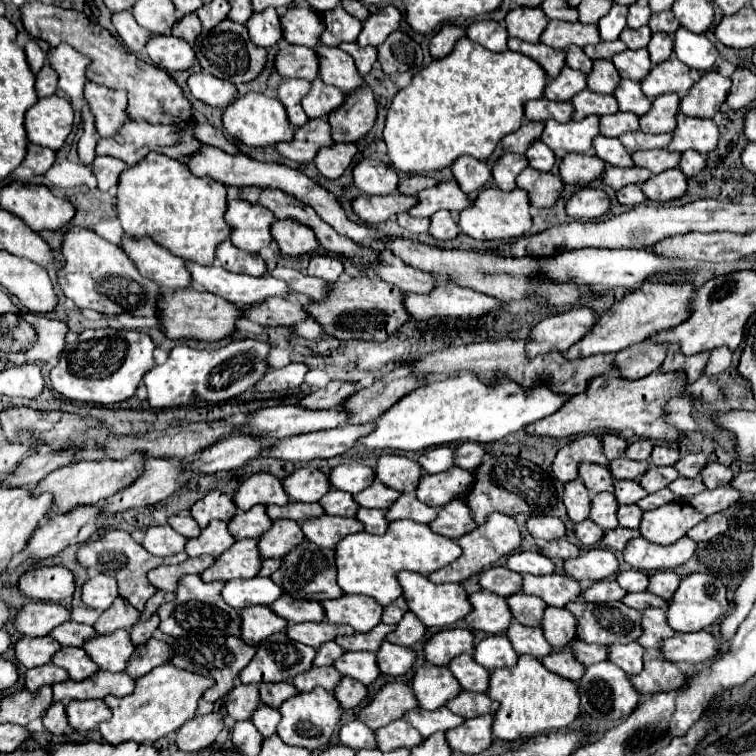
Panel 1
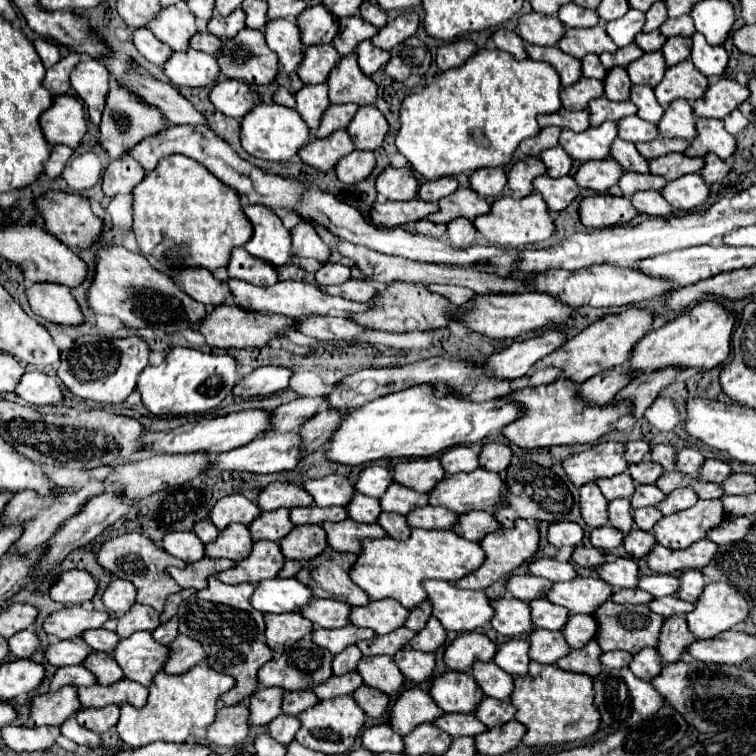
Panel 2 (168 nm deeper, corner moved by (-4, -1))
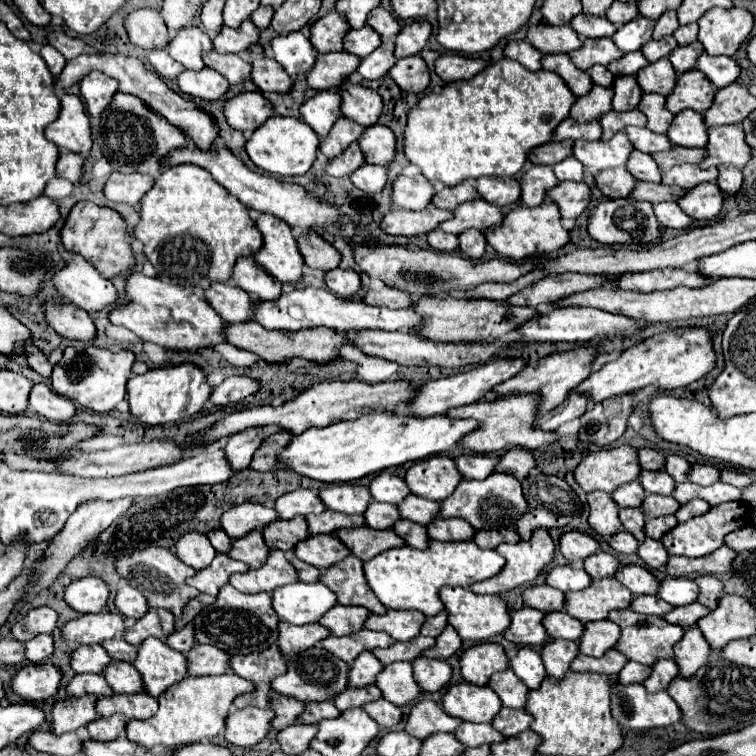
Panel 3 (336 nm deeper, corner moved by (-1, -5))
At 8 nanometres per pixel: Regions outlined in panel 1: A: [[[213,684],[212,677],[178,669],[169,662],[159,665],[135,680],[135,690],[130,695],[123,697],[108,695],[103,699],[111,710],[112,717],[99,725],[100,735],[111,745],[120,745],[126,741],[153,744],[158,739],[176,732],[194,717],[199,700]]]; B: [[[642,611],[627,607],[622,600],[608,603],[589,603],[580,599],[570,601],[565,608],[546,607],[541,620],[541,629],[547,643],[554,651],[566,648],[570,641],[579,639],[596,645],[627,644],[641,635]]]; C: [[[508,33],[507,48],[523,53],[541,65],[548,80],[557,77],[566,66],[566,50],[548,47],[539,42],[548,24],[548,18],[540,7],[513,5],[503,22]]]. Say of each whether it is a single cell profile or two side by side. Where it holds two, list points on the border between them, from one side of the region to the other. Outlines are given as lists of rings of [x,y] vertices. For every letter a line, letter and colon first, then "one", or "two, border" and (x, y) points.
A: one
B: two, border (563, 608), (575, 619), (576, 637)
C: two, border (508, 38), (515, 37), (527, 42), (538, 42)

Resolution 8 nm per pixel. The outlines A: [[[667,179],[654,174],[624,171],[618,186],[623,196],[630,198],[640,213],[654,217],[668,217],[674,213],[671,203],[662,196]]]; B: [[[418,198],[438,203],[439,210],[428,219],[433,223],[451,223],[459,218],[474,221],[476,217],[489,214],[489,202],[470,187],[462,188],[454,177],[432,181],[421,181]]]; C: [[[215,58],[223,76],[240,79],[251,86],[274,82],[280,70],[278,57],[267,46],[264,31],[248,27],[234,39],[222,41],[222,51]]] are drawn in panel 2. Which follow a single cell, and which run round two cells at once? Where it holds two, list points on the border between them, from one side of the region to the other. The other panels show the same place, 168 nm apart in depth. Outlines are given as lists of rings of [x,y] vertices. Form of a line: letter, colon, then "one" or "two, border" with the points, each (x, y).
A: two, border (661, 191), (639, 190), (630, 199)
B: two, border (459, 186), (448, 195), (437, 202)
C: one

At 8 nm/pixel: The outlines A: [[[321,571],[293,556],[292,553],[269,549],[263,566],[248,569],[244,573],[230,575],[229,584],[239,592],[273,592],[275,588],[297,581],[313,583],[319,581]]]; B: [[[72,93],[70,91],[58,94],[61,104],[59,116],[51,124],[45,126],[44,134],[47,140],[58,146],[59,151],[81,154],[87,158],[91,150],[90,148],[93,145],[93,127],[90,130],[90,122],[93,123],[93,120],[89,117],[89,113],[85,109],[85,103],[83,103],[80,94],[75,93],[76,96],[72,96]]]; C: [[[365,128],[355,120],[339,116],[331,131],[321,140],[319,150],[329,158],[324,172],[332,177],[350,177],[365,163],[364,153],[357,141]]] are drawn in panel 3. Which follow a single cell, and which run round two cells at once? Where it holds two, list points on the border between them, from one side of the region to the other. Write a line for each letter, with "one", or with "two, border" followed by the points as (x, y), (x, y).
A: two, border (288, 554), (288, 560), (295, 569), (297, 580)
B: one
C: two, border (356, 143), (352, 142), (343, 151), (329, 159)

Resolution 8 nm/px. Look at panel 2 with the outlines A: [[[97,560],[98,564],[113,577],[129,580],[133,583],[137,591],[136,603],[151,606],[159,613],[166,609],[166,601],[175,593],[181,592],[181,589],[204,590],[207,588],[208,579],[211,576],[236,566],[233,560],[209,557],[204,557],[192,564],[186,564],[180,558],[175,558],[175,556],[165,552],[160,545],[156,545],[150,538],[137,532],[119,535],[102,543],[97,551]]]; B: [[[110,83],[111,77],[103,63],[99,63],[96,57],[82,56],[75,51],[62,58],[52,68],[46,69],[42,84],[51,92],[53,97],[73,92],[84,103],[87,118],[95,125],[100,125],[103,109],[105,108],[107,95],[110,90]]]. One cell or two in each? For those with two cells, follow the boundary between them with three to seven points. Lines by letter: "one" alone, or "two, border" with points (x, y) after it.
A: two, border (186, 565), (182, 567), (171, 566), (167, 570), (182, 588)
B: two, border (83, 56), (69, 77), (72, 91)

